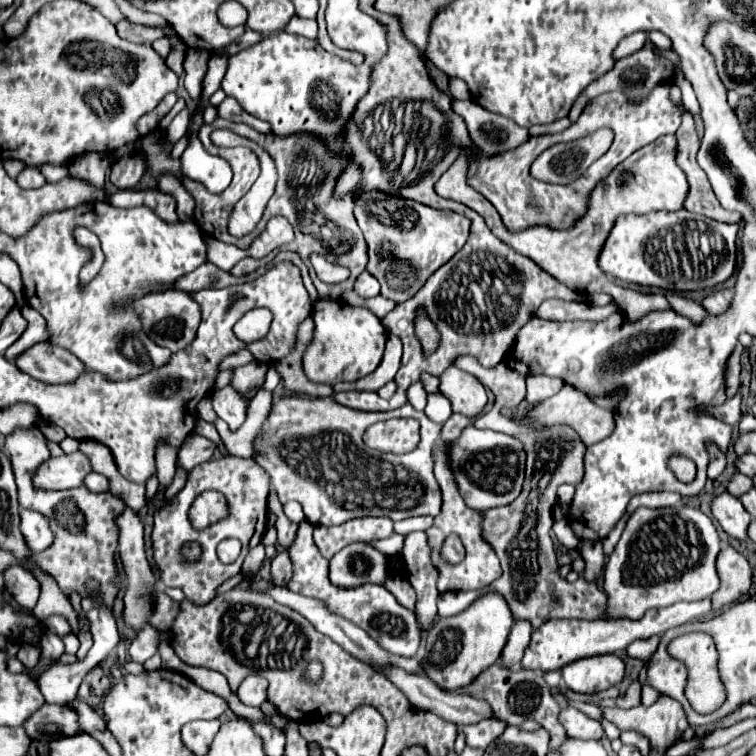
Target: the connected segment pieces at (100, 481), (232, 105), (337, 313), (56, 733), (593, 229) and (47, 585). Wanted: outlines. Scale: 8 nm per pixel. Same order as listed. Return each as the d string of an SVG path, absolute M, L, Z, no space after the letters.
M90 473L90 475L84 479L84 485L86 485L90 491L108 491L108 489L110 489L110 481L106 481L106 477L102 477L100 473Z
M226 97L226 99L218 105L218 115L224 117L224 119L230 119L230 121L236 121L236 123L246 123L246 125L254 127L254 129L260 131L260 133L268 133L268 131L270 131L270 125L268 125L266 121L262 121L262 119L246 113L246 111L240 107L240 103L236 103L236 101L230 99L230 97Z
M318 299L312 307L314 319L314 339L304 353L304 371L310 381L336 385L340 381L356 381L370 375L382 359L386 345L386 329L380 319L368 309L352 307L344 301Z
M42 705L26 723L26 733L32 739L72 737L80 731L78 713L70 705Z
M667 134L666 137L658 137L656 141L652 141L650 145L638 149L636 153L632 153L626 161L622 161L604 181L600 181L592 195L590 195L590 209L586 211L586 215L576 221L576 225L570 231L554 231L550 227L532 227L526 229L522 233L512 235L498 211L494 209L494 205L482 197L480 193L476 193L474 189L470 189L466 185L466 159L464 153L454 161L454 165L438 179L436 183L436 193L440 197L446 199L454 199L458 203L464 203L466 207L474 209L476 213L480 213L486 221L486 225L490 227L490 231L504 241L506 245L514 247L516 253L522 253L534 261L538 261L538 265L548 271L552 277L556 277L560 283L564 283L568 289L578 291L578 293L598 293L598 291L612 291L610 287L614 285L612 279L606 277L606 273L600 271L598 267L598 253L606 241L606 237L610 235L610 229L614 227L614 221L620 215L626 213L638 213L638 215L646 215L652 211L678 211L682 209L682 203L686 199L686 193L690 189L688 179L684 175L684 171L678 167L676 163L676 137L674 134Z
M32 565L32 575L40 581L40 599L32 613L40 621L50 617L52 613L64 615L72 627L72 633L78 635L80 633L80 617L78 617L76 609L72 607L70 599L62 597L62 589L58 589L58 583L54 581L54 577L42 573L42 569L36 569L36 565Z

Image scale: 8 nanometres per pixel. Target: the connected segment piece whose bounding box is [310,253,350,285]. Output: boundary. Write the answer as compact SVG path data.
M316 253L310 255L310 261L312 261L312 267L316 269L318 279L324 281L324 283L330 283L330 285L332 283L342 283L342 281L346 281L350 277L350 271L346 267L332 265L332 263L328 263L324 257L320 257Z

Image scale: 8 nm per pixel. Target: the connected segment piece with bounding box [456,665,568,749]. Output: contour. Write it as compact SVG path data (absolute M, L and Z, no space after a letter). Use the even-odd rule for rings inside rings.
M492 665L490 669L480 673L468 687L458 689L456 693L468 693L468 695L474 695L478 699L488 701L492 711L494 711L494 715L498 719L506 721L508 725L520 725L526 719L538 721L550 733L550 747L552 749L560 747L568 739L566 731L558 723L560 703L554 697L552 689L546 685L544 677L540 673L536 673L536 671L528 671L528 669L504 669L504 667Z

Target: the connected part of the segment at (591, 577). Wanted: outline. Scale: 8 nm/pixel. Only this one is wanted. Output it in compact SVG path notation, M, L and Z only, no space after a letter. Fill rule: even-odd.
M583 541L581 544L581 556L586 566L583 573L584 579L590 583L596 583L605 563L602 541Z

